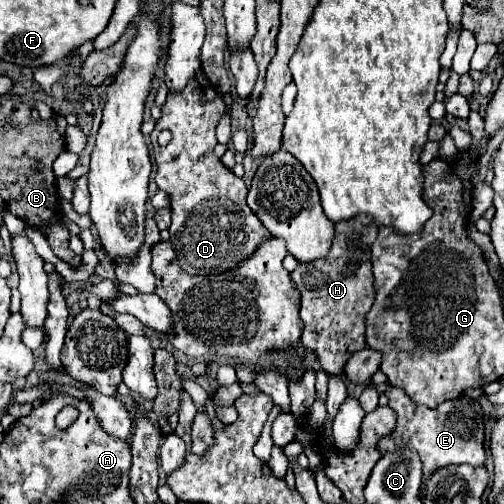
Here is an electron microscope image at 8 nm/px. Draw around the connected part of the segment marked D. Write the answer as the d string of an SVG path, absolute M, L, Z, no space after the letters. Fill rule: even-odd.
M189 81L181 95L167 97L163 117L151 133L151 145L157 161L155 183L171 197L171 243L181 269L189 275L231 271L249 259L249 255L253 255L253 251L271 237L245 201L247 187L243 179L235 177L233 171L229 171L213 153L213 147L218 143L215 127L227 111L229 109L223 97L221 105L213 105L211 111L207 105L201 105L201 85L197 81ZM163 129L173 133L171 143L165 147L157 143L157 135Z

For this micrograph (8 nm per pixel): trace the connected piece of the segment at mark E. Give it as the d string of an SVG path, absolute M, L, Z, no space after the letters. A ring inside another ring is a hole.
M389 387L385 391L389 399L389 407L397 413L397 425L395 429L385 435L377 447L381 455L389 451L397 451L401 447L409 447L417 451L417 455L423 461L423 483L421 483L421 497L425 497L425 483L427 475L433 475L433 471L439 471L441 467L467 463L471 467L483 467L487 461L485 455L485 425L483 425L483 409L477 399L471 397L457 397L451 401L441 403L437 409L429 409L423 405L415 405L409 401L403 389Z

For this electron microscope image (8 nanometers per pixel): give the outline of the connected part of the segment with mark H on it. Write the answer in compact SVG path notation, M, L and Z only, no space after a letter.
M359 215L345 223L337 223L333 247L325 255L325 259L321 257L313 263L299 265L291 273L291 279L301 293L301 321L305 323L305 331L301 337L303 347L317 357L321 369L327 371L329 375L341 375L347 359L355 351L361 351L365 347L365 315L375 299L373 273L371 273L371 243L375 241L375 237L377 237L377 227L373 227L373 221L365 215Z

